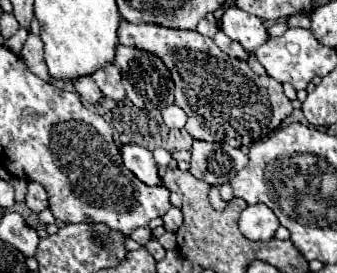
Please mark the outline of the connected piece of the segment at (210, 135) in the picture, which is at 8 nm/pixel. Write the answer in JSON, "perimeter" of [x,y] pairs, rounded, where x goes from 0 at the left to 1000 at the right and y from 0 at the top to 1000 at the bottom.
{"perimeter":[[[365,73],[353,95],[353,154],[460,198],[507,256],[519,300],[519,381],[549,403],[549,476],[579,513],[680,527],[691,542],[739,535],[810,484],[869,410],[869,388],[822,293],[757,271],[739,256],[727,220],[662,198],[626,139],[596,132],[591,117],[513,110],[466,88],[389,88]]]}

